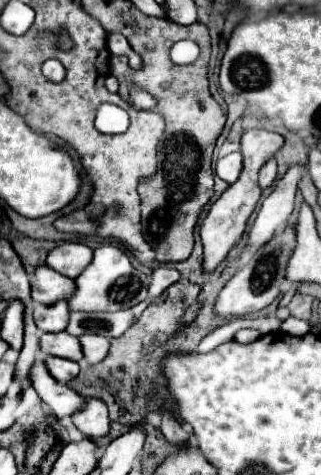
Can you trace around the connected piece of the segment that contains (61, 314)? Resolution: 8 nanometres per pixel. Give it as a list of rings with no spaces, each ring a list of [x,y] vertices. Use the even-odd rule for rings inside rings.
[[[63,300],[57,304],[37,304],[35,306],[35,324],[41,332],[63,332],[69,324],[69,308]]]

